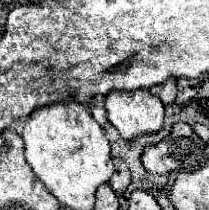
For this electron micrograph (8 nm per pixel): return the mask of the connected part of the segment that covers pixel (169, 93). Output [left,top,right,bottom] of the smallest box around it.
[150,79,176,105]

